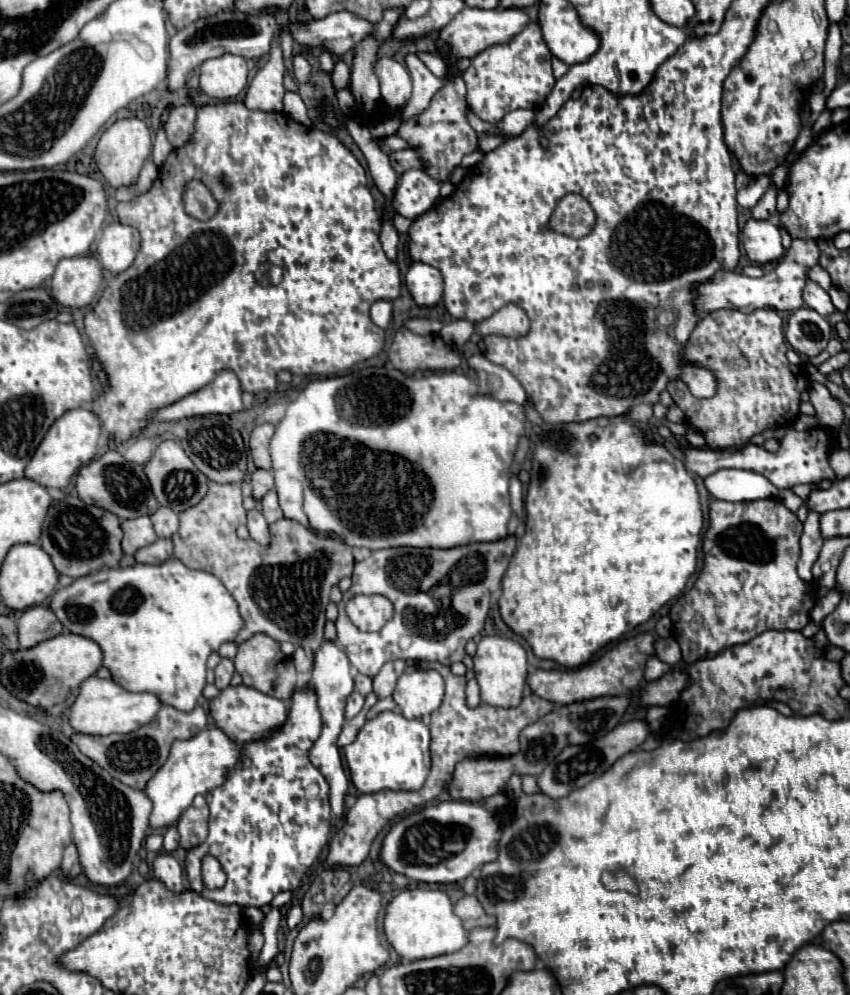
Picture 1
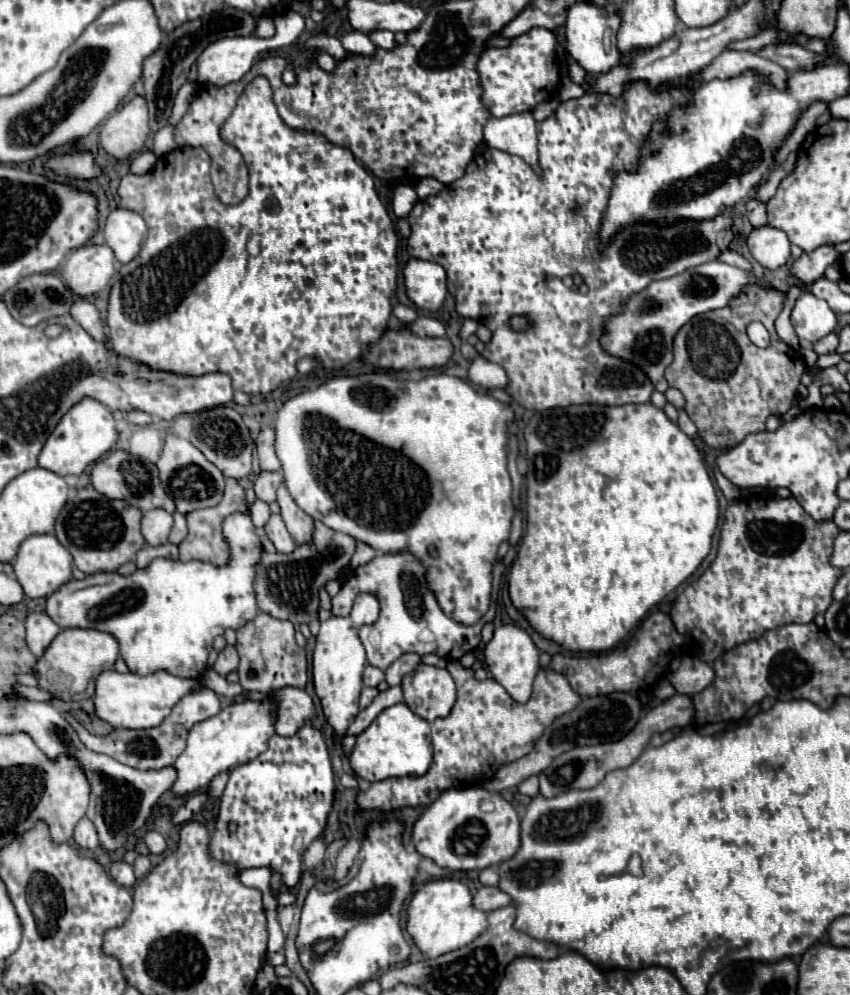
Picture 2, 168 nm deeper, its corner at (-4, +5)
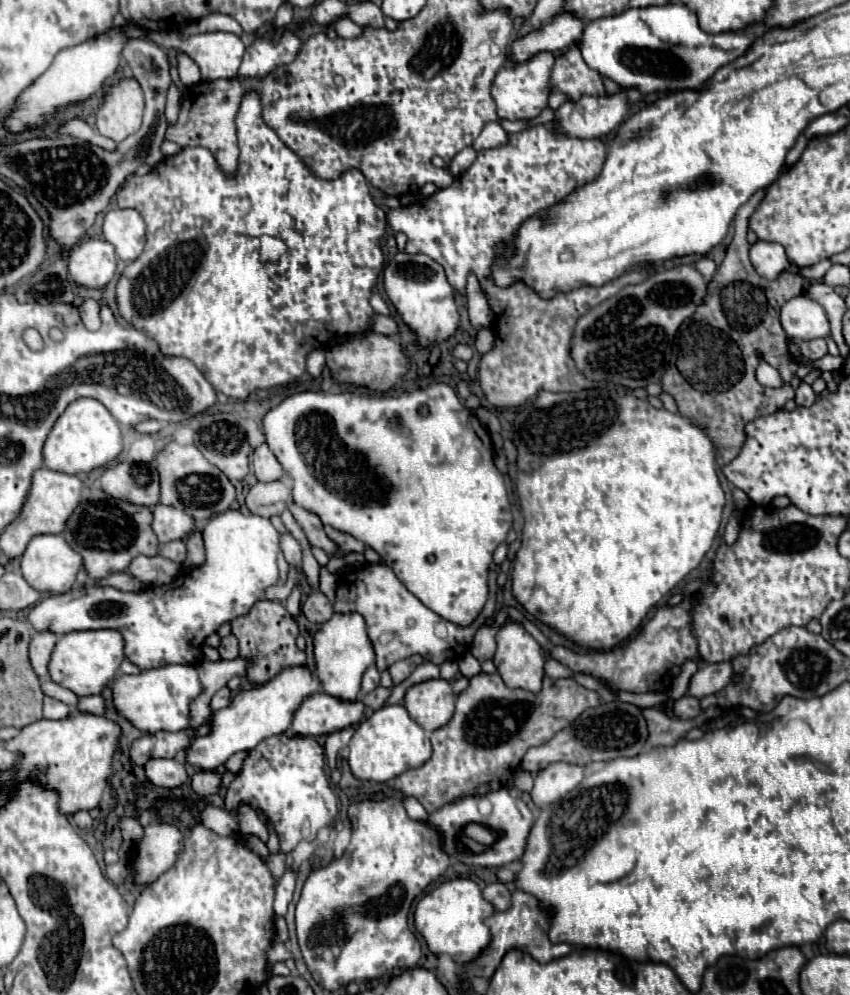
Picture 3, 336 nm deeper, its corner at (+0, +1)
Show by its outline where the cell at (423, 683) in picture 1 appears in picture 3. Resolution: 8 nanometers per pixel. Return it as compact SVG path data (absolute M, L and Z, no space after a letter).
M425 680L407 688L403 706L409 716L429 734L451 720L455 712L455 694L447 680Z

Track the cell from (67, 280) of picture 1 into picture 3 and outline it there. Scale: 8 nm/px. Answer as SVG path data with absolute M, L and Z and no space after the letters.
M101 238L83 240L69 256L71 280L83 288L97 290L113 278L117 270L117 256L111 244Z

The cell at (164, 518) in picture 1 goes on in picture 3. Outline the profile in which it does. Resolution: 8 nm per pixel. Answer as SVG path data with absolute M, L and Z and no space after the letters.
M171 540L171 542L167 542L167 544L161 546L161 554L167 556L169 560L175 560L175 562L181 564L185 560L185 554L187 554L185 542L183 540Z

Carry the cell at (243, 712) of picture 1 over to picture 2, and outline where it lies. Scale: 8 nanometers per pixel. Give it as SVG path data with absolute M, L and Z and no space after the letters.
M283 688L269 692L277 704L277 724L275 730L279 736L293 736L305 722L317 716L311 696L301 688Z

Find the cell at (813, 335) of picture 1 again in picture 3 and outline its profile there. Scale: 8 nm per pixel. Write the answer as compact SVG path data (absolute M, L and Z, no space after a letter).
M807 296L791 298L781 308L781 326L793 340L813 340L829 336L829 320L823 306Z

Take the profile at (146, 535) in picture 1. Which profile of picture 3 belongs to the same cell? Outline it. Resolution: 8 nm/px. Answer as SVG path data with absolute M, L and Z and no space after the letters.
M157 504L153 508L151 528L159 538L159 544L165 544L171 540L185 540L189 532L195 530L195 522L191 516L179 512L177 508L167 508L165 504Z

